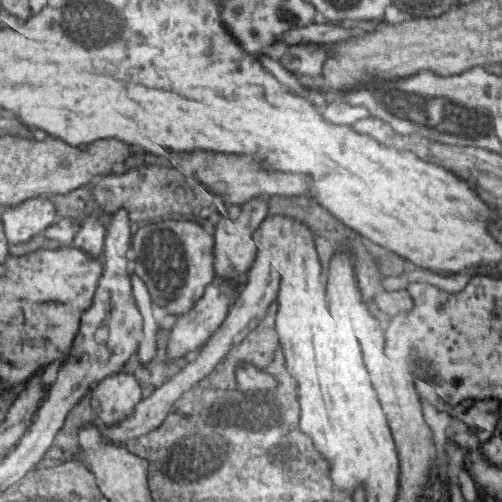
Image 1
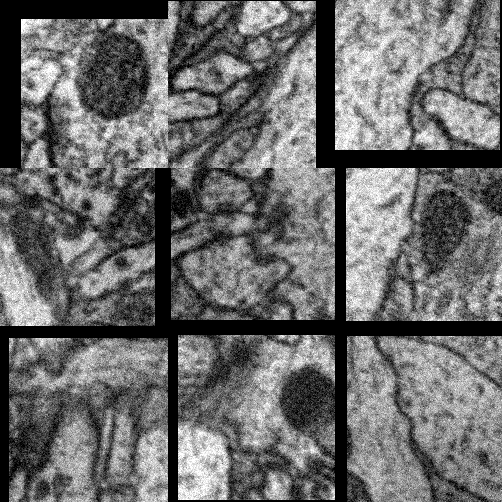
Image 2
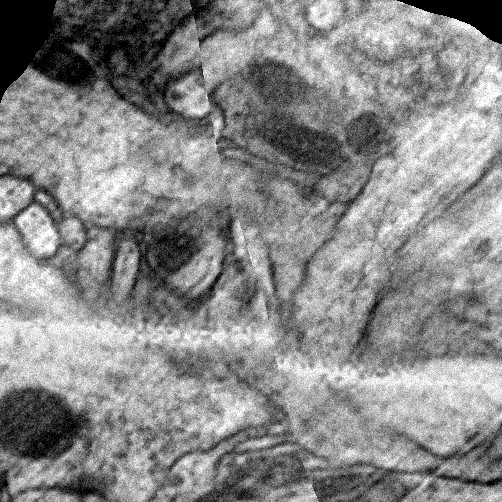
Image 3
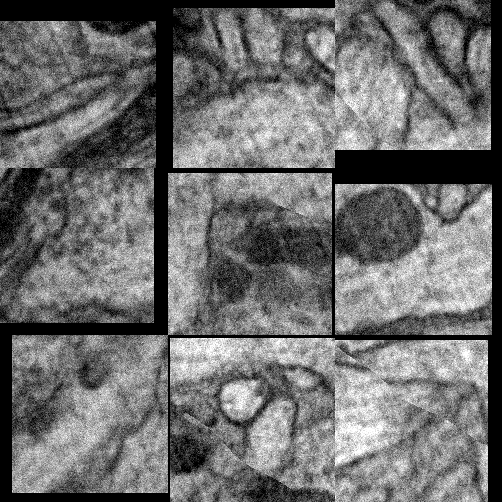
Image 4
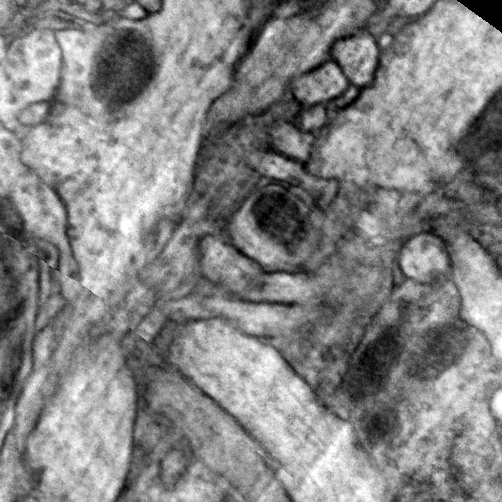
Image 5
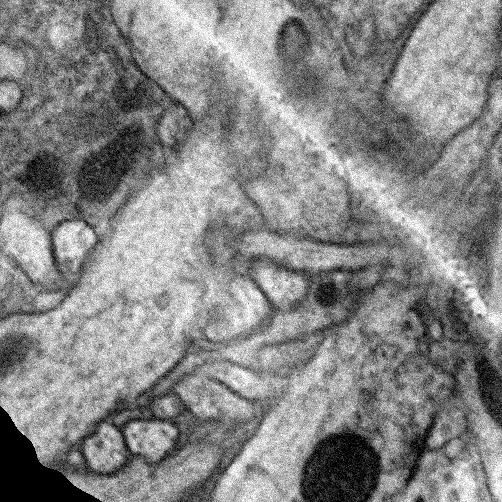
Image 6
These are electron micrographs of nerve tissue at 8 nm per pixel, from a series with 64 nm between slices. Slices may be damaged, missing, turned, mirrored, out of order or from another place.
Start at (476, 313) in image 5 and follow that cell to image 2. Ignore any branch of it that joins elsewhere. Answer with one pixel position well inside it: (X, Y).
(465, 121)

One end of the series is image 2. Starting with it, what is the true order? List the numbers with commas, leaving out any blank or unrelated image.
2, 6, 4, 3, 5, 1

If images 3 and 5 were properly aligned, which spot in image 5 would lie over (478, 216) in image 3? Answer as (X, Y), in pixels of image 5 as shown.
(259, 499)

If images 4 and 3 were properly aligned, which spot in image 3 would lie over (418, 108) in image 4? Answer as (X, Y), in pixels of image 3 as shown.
(290, 278)

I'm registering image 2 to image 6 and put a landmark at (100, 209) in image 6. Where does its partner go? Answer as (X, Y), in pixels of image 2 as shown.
(430, 190)

